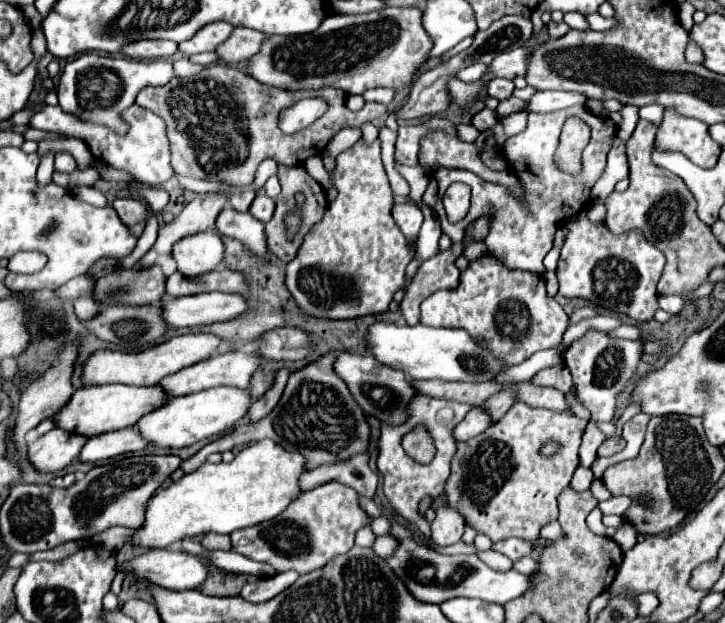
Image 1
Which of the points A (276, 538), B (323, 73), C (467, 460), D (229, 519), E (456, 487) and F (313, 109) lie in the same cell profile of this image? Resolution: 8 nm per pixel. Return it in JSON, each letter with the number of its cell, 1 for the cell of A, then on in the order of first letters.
{"A":1,"B":2,"C":3,"D":4,"E":3,"F":5}

